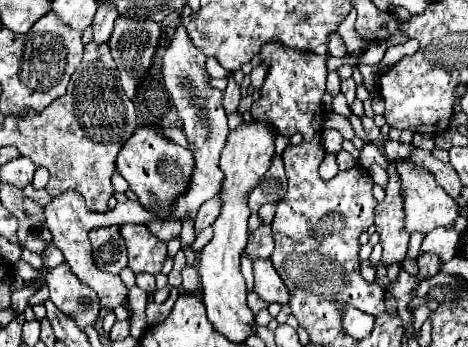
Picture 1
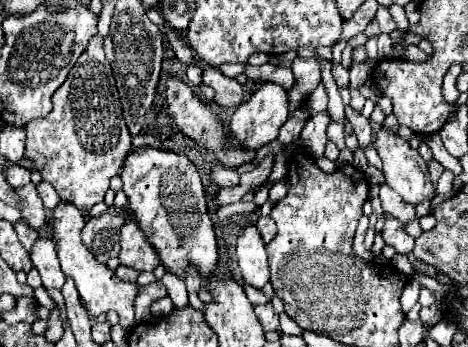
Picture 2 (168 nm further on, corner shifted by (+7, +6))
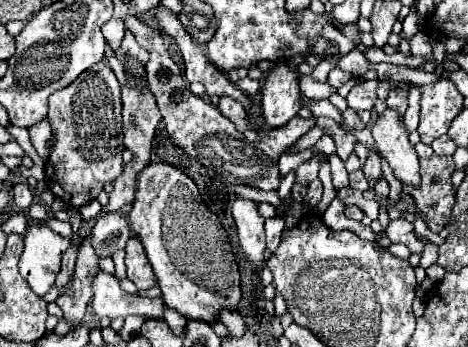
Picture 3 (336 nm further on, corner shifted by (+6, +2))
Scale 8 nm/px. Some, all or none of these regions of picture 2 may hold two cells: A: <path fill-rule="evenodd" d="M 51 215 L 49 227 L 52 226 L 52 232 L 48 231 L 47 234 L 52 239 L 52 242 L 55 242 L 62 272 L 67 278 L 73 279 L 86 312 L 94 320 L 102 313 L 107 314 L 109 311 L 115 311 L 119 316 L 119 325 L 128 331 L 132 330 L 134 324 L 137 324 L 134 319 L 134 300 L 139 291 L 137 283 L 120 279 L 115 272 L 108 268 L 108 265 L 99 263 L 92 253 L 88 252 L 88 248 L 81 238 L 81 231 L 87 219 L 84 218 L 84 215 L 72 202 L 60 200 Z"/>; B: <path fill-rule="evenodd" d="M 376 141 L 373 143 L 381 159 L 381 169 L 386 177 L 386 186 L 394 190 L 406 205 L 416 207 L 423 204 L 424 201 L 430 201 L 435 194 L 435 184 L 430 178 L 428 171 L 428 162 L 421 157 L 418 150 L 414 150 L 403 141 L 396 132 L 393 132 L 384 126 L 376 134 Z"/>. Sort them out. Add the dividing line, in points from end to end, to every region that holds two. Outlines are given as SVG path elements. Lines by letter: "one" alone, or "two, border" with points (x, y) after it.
A: one
B: one

